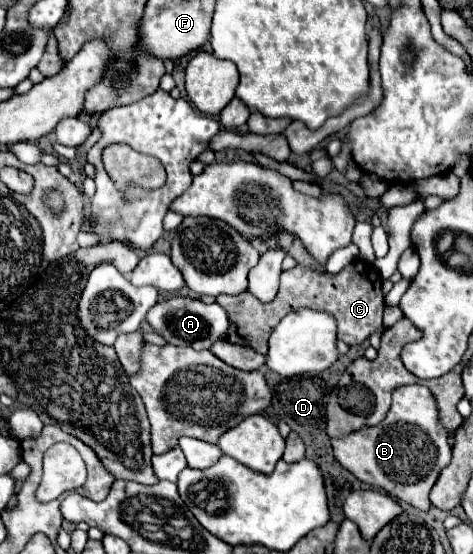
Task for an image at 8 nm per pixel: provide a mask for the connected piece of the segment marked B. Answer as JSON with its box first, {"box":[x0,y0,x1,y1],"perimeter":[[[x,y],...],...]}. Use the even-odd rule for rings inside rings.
{"box":[332,384,452,510],"perimeter":[[[406,384],[392,392],[392,408],[384,422],[332,440],[336,460],[358,480],[386,490],[390,496],[422,510],[430,510],[430,490],[444,466],[450,464],[452,448],[448,434],[438,422],[436,398],[426,386]]]}

